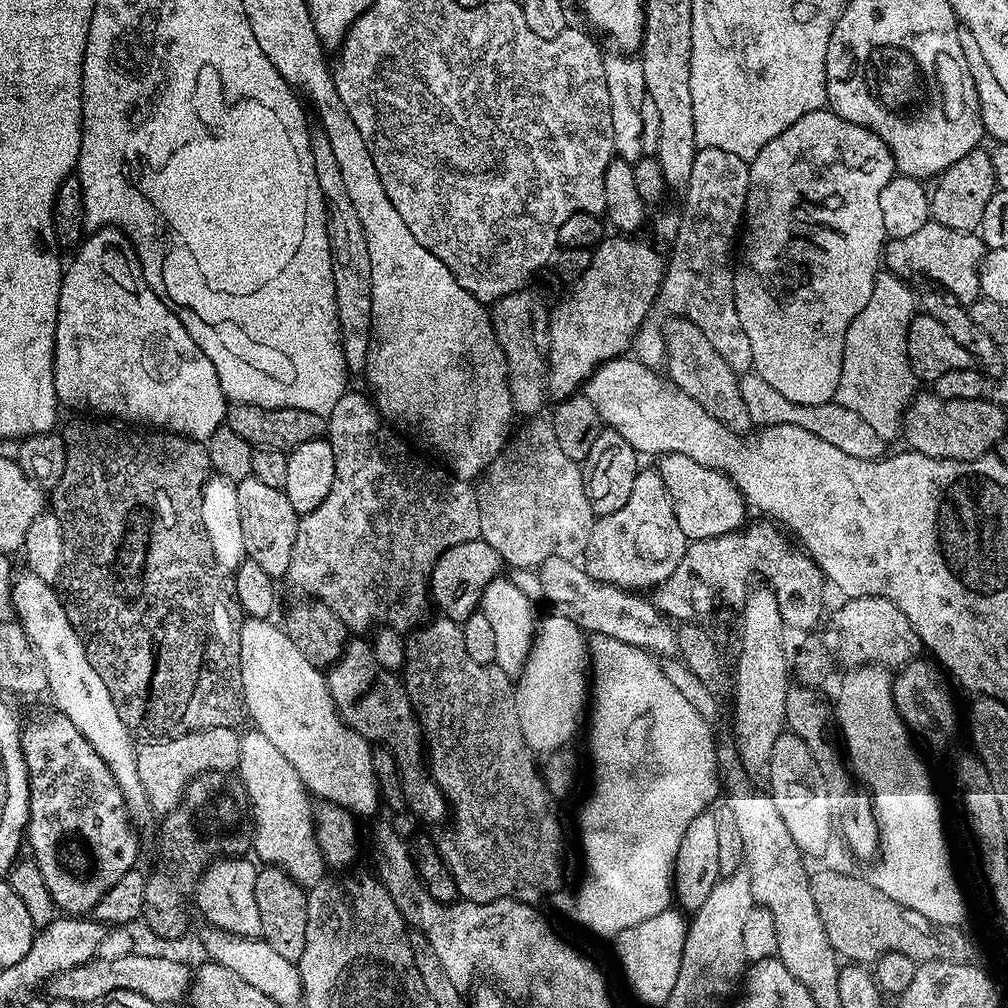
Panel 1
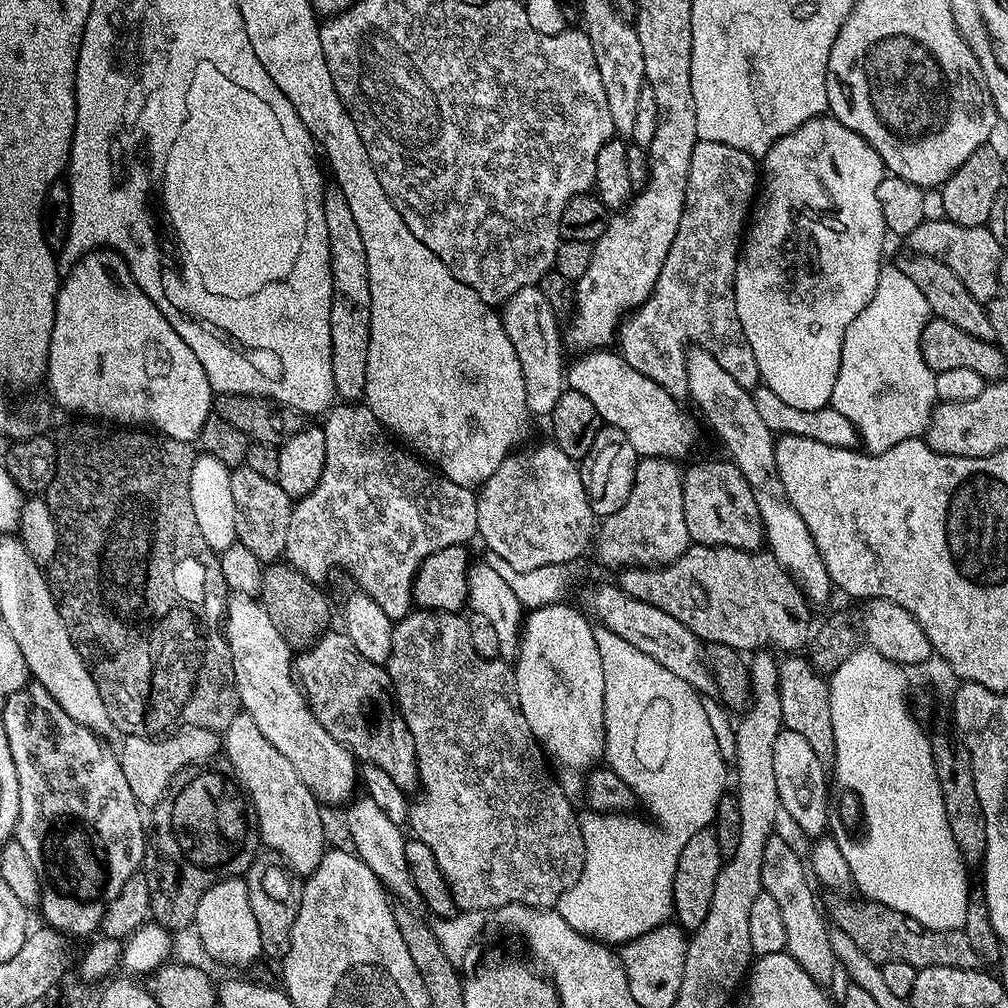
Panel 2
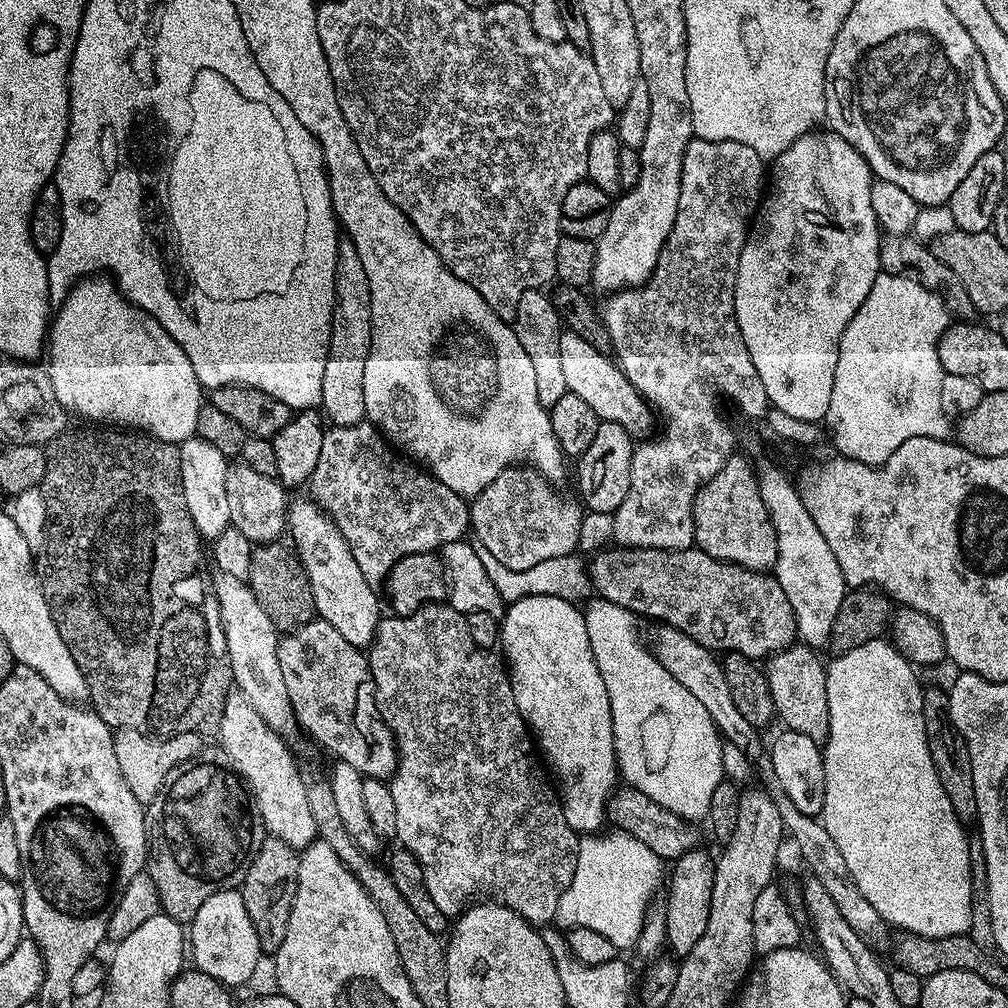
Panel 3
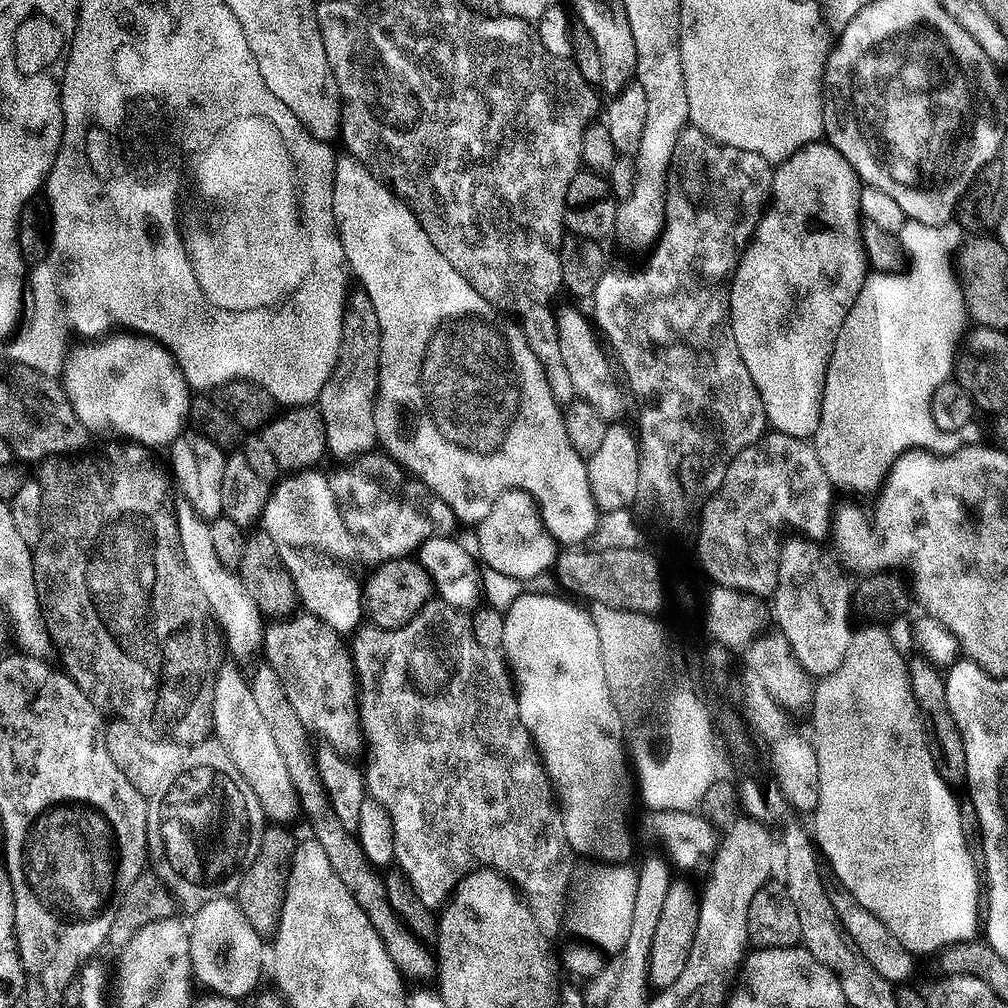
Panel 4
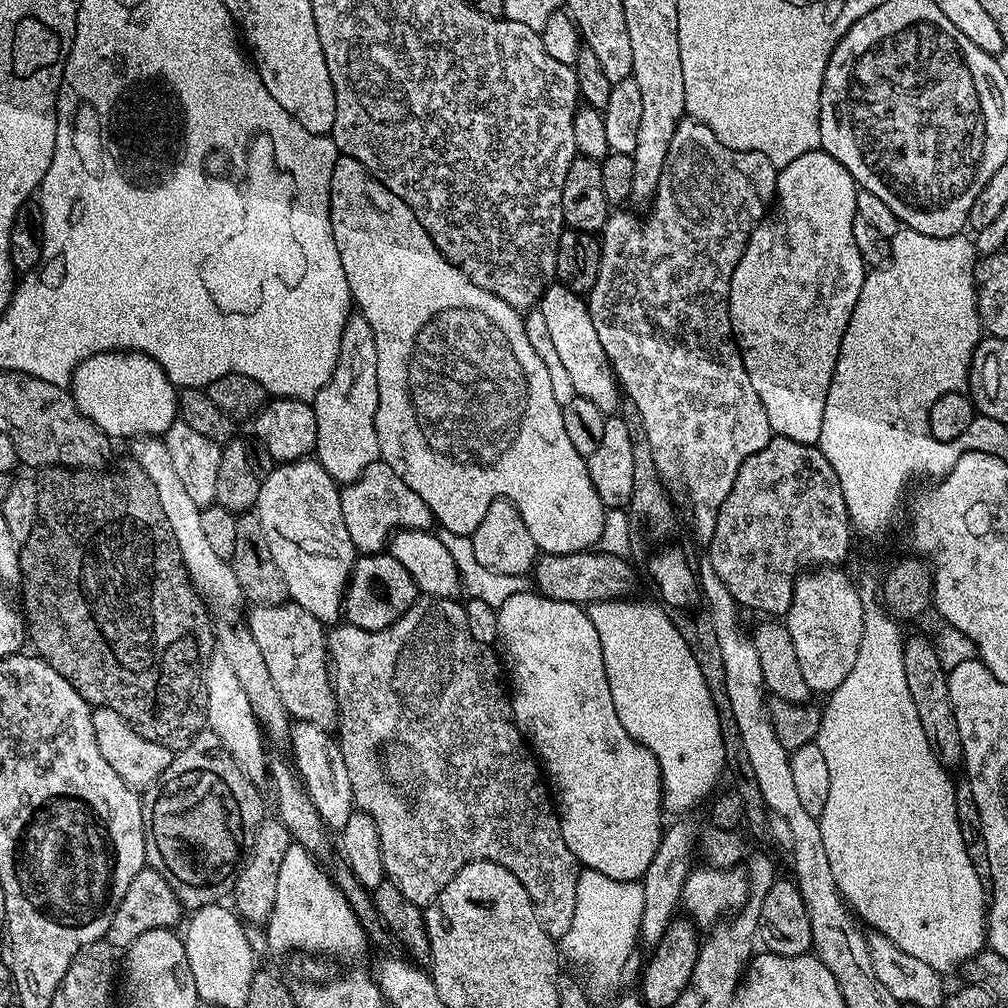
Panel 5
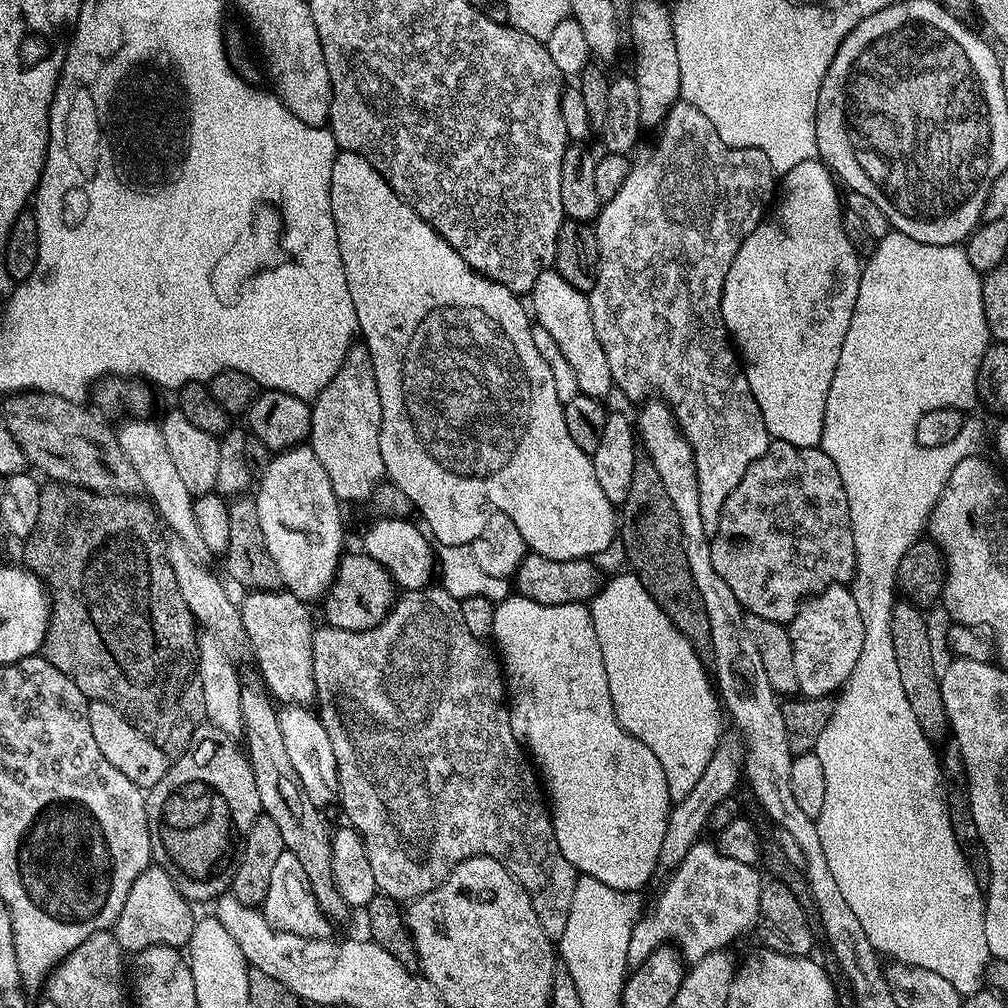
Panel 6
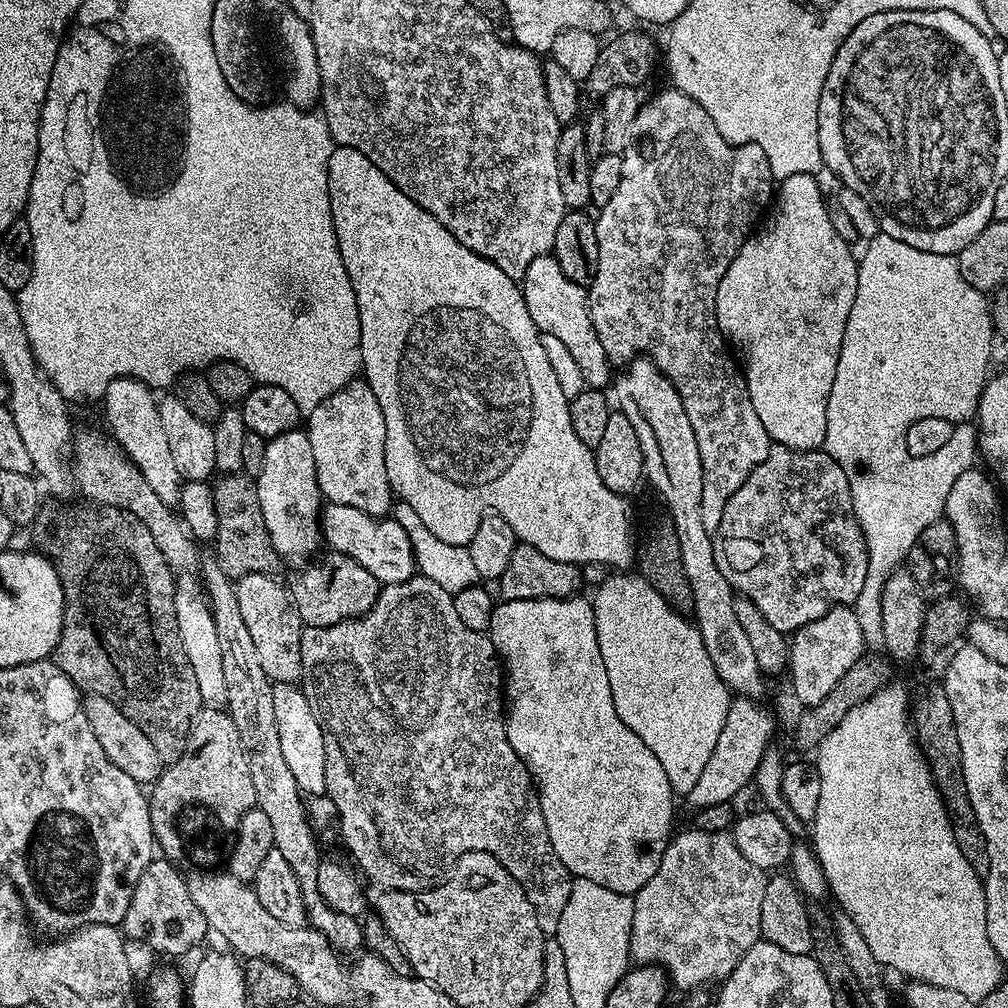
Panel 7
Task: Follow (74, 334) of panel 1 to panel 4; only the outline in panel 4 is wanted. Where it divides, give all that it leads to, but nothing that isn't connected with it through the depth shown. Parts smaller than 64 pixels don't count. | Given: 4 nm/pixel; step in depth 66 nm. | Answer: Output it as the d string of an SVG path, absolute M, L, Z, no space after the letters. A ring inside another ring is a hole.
M126 334L130 336L108 336L105 340L100 340L97 344L80 344L76 349L69 351L64 357L64 371L62 373L62 383L64 393L70 398L70 406L74 406L74 414L82 422L82 426L89 432L113 432L113 437L123 438L128 442L143 444L149 450L157 450L163 446L171 446L177 438L185 431L189 423L188 408L192 405L193 393L188 387L186 378L175 356L160 343L159 340L153 340L152 337L145 334Z

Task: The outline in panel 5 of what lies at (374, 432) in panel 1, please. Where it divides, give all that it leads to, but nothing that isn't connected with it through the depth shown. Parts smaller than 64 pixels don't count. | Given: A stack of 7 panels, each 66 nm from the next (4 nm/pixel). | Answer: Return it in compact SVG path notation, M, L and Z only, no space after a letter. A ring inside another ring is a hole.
M377 462L364 471L359 480L339 489L342 502L342 518L357 553L380 554L398 532L422 532L431 529L434 517L431 510L406 486L406 482L389 464Z

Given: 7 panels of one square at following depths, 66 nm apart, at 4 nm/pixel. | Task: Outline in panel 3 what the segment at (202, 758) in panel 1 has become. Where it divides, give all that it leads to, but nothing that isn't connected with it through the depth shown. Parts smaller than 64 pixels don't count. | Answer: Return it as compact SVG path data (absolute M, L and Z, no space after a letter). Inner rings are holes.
M117 728L114 732L114 754L118 754L118 770L130 786L130 794L145 806L165 787L166 781L183 765L200 752L201 733L187 732L167 738L153 738L138 734L138 730Z

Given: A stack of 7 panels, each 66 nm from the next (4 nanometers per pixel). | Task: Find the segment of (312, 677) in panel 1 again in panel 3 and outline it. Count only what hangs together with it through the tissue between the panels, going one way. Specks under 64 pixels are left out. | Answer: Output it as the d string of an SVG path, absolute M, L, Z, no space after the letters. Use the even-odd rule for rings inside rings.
M216 572L211 581L212 589L216 591L216 600L220 603L220 621L226 634L235 687L246 698L250 698L254 710L262 714L264 721L275 732L289 734L297 731L296 715L292 713L292 703L286 694L286 682L282 680L282 666L278 666L278 633L266 610L258 606L258 598L254 598L252 589L245 581L221 572Z

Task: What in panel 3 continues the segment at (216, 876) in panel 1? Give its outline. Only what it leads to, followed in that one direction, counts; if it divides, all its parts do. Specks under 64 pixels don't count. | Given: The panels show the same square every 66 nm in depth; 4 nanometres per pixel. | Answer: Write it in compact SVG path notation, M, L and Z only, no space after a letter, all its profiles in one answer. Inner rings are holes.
M224 889L207 896L189 925L188 940L195 967L228 988L246 983L262 959L258 936L246 911L245 900L237 889Z

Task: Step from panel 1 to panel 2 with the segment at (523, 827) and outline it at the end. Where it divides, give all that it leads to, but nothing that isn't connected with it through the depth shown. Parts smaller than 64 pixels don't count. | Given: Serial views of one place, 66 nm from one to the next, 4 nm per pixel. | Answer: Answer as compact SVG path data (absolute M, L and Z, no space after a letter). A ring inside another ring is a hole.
M413 610L401 620L395 621L392 630L392 649L386 665L390 691L394 697L395 707L398 709L410 734L414 738L416 751L416 765L420 782L418 785L420 800L413 799L408 809L407 827L412 827L411 835L421 840L430 850L434 862L438 866L444 883L457 909L466 912L492 912L507 904L525 904L531 908L555 909L562 894L569 892L578 882L584 869L584 839L580 829L580 820L572 809L573 801L564 792L544 749L532 736L530 726L520 709L518 694L516 693L516 674L513 665L502 659L487 660L474 650L470 643L470 626L467 619L460 612L430 612L427 610Z

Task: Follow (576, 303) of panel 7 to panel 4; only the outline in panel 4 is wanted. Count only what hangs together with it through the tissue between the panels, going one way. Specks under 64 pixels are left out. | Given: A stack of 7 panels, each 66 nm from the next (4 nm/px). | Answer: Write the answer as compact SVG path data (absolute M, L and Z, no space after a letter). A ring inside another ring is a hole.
M564 308L556 312L558 346L562 349L562 359L566 361L566 370L570 373L570 382L574 382L576 396L590 406L594 406L594 410L598 410L598 414L604 421L616 422L623 417L620 415L624 412L625 389L623 387L620 389L616 385L616 380L608 369L608 360L604 357L605 349L597 333L590 327L589 317L585 316L576 308ZM588 324L590 329L588 329Z

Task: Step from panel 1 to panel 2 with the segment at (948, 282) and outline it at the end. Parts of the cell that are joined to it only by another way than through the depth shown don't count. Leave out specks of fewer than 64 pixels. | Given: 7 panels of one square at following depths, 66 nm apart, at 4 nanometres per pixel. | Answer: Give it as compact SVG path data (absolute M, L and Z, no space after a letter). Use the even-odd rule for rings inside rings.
M925 218L906 238L913 253L938 258L938 262L946 262L958 278L962 278L962 286L974 294L974 298L981 302L987 302L996 297L1001 291L999 268L1002 257L1002 245L998 238L987 226L958 226L958 222L949 220L934 220Z

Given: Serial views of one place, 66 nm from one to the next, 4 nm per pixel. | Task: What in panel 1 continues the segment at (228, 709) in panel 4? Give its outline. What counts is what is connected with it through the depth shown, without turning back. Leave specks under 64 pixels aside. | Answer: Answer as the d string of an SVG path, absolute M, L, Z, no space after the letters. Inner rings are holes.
M249 730L239 737L235 771L240 772L248 804L252 807L252 848L264 866L278 868L289 880L307 890L325 879L326 865L316 844L314 812L309 808L309 795L298 778L294 766L278 754L266 736Z

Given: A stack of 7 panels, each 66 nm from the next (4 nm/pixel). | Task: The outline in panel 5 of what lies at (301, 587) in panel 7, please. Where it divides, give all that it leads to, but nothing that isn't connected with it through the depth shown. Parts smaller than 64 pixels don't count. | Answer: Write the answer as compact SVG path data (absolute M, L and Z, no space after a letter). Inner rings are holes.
M360 554L356 557L356 564L352 568L352 579L346 589L346 616L351 623L358 628L365 628L371 632L377 632L394 623L410 605L416 603L418 589L414 578L391 554Z

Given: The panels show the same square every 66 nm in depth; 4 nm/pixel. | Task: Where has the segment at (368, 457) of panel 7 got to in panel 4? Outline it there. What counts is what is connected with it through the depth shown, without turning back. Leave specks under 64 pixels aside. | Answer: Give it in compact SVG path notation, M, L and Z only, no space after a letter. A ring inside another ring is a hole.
M356 286L349 291L344 305L338 358L334 362L334 370L330 378L326 378L326 386L322 386L318 407L322 414L322 422L326 430L329 449L336 452L352 452L362 454L377 447L376 427L374 426L373 405L376 404L376 373L380 369L380 327L378 314L374 314L374 302L370 302L364 289Z

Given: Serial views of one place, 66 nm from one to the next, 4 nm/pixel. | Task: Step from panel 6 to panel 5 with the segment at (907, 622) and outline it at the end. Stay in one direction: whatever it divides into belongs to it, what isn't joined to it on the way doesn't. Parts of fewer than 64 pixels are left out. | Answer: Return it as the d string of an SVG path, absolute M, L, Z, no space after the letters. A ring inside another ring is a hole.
M922 636L907 637L904 640L902 667L906 670L906 687L910 689L910 698L914 698L914 710L918 710L918 722L926 730L926 742L945 770L961 767L964 751L962 738L958 734L958 722L948 693L948 672L940 662L940 654L935 645Z

